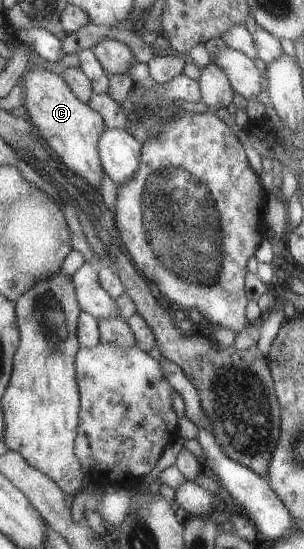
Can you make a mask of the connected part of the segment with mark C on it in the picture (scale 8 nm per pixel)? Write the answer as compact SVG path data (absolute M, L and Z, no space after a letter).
M32 66L32 72L28 73L23 84L32 123L72 174L83 178L92 188L99 189L103 169L97 152L97 141L106 128L103 119L68 87L61 74L50 73L37 66Z

